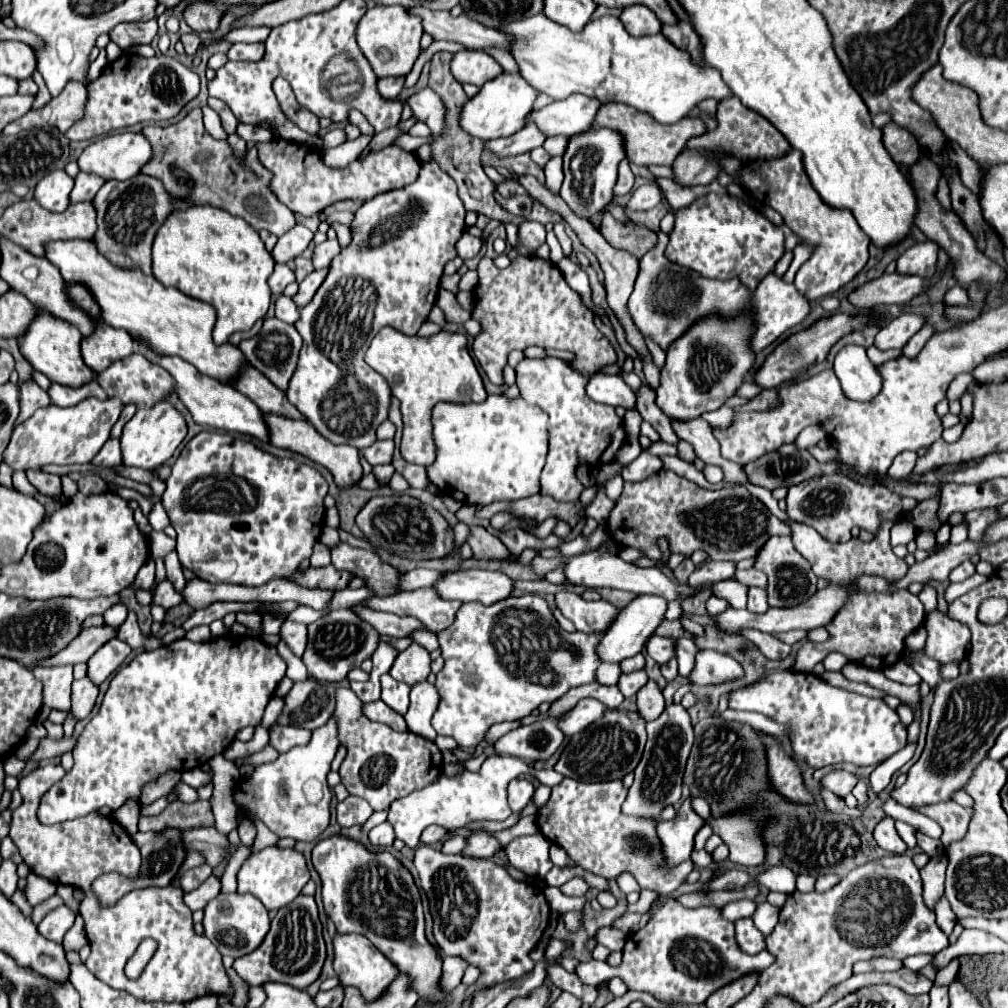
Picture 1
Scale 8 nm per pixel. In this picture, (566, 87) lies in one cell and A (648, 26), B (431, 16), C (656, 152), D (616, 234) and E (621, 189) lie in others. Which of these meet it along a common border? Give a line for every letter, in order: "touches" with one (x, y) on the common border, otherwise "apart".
A: touches (633, 35)
B: touches (498, 32)
C: touches (646, 112)
D: apart
E: apart

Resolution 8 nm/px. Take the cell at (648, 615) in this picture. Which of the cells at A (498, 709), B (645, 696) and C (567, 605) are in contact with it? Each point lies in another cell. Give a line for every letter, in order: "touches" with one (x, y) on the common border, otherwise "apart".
A: touches (595, 650)
B: apart
C: touches (612, 622)

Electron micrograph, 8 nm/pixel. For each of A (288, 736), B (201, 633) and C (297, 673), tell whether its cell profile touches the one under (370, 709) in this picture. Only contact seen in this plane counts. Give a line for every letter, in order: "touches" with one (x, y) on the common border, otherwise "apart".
A: apart
B: apart
C: apart

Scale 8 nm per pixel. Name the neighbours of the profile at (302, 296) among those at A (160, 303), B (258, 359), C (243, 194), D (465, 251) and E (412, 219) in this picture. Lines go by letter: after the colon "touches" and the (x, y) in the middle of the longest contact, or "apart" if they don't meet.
A: apart
B: apart
C: apart
D: apart
E: touches (317, 289)

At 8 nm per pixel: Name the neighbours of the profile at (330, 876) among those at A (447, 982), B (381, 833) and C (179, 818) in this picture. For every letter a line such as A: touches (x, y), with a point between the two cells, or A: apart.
A: touches (439, 979)
B: touches (378, 849)
C: apart

